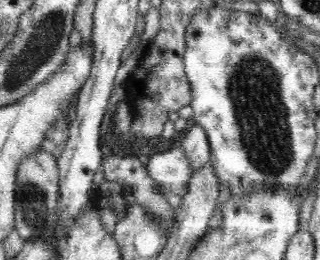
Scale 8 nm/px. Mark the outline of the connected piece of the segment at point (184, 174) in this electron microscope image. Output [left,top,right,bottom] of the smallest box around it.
[145,146,193,195]

